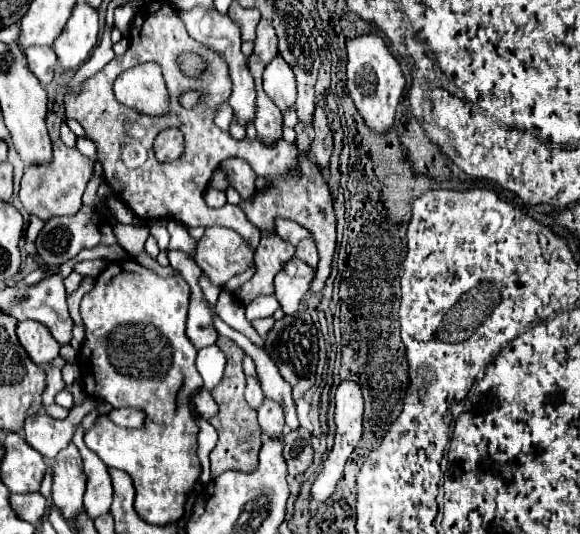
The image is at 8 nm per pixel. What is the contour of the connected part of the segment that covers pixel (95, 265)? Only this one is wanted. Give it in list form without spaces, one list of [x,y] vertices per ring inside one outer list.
[[[84,260],[84,262],[78,262],[78,264],[74,266],[74,272],[82,274],[82,276],[94,276],[94,278],[96,278],[102,270],[104,270],[104,266],[102,266],[100,260]]]

